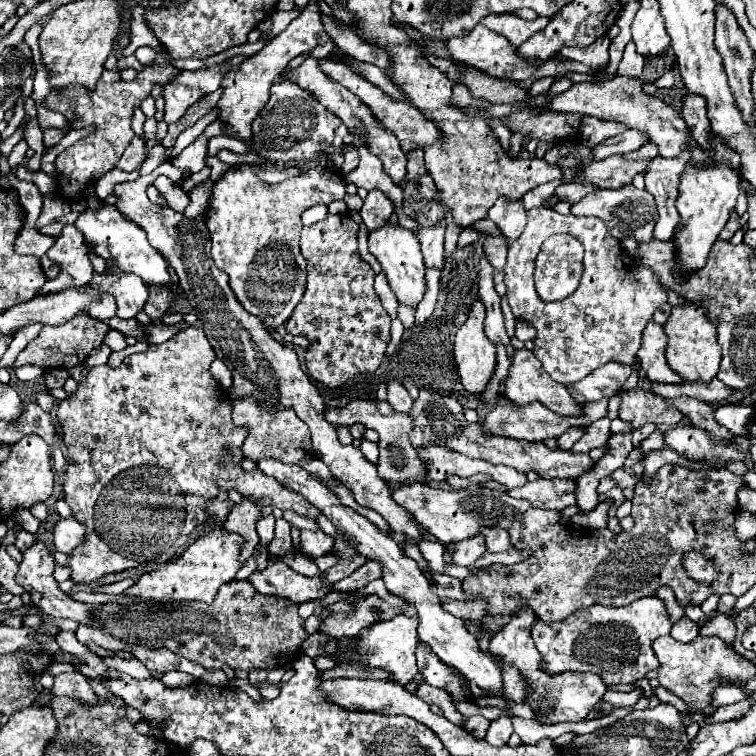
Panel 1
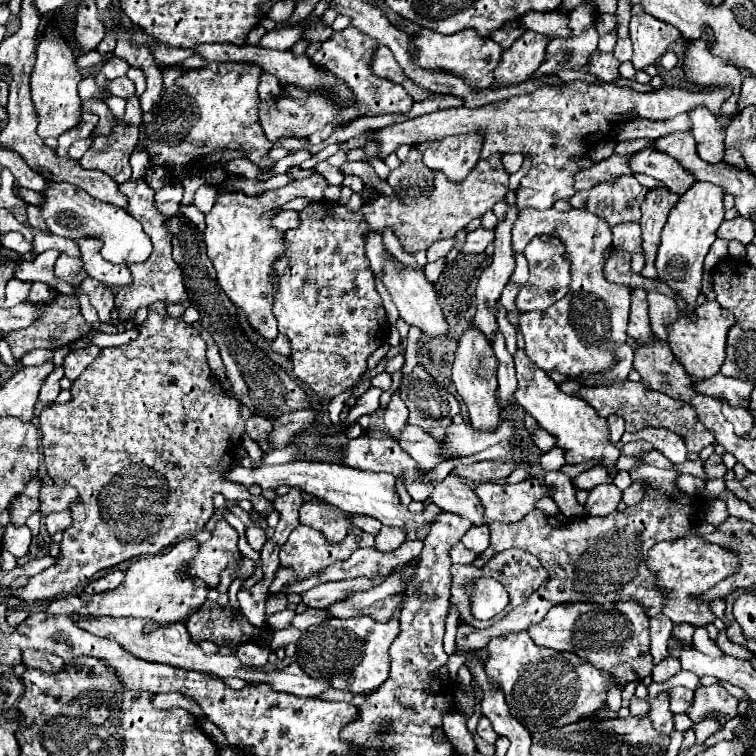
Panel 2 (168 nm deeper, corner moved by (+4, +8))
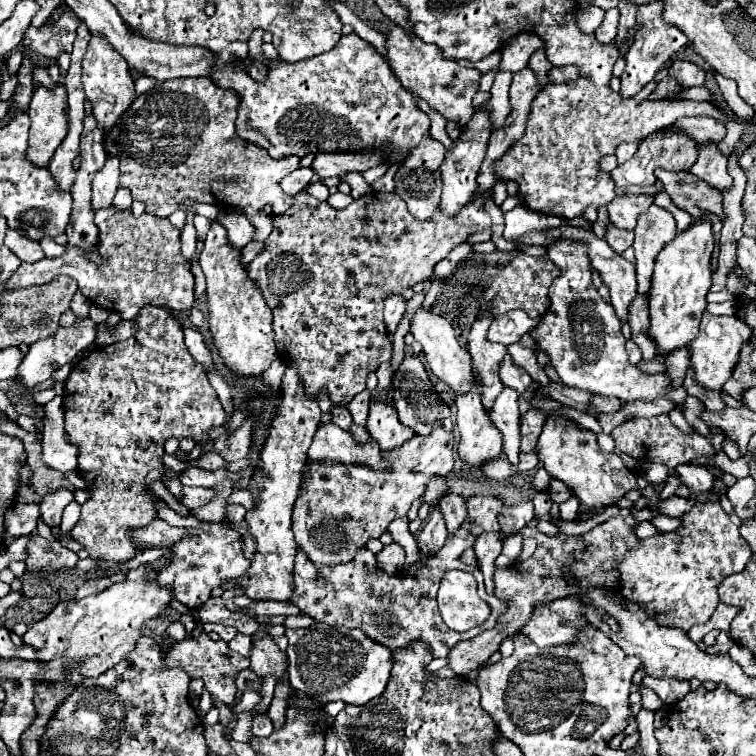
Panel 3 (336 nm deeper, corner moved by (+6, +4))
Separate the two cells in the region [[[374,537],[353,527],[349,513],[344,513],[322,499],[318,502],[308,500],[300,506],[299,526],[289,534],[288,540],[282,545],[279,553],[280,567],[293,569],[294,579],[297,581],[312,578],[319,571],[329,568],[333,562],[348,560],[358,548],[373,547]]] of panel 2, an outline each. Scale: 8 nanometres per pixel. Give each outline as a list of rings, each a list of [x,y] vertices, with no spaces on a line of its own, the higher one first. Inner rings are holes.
[[[303,502],[299,510],[299,525],[311,526],[324,534],[325,539],[333,545],[340,545],[353,527],[351,515],[344,513],[329,502]]]
[[[299,525],[289,534],[288,540],[282,545],[279,553],[280,567],[293,569],[294,579],[297,581],[312,578],[319,571],[329,568],[333,562],[348,560],[348,557],[358,548],[373,547],[374,537],[360,528],[352,527],[340,545],[333,545],[319,530],[314,530],[311,526]]]

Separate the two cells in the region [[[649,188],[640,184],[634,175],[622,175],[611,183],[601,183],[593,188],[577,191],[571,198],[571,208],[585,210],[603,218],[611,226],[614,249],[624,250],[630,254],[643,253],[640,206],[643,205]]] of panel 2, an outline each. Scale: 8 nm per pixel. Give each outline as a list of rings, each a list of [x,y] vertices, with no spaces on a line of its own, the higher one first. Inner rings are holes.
[[[622,175],[611,183],[577,191],[570,203],[571,208],[592,212],[614,227],[623,222],[639,222],[640,206],[648,191],[634,175]]]
[[[623,222],[611,227],[614,249],[624,250],[630,254],[643,253],[641,227],[639,222]]]

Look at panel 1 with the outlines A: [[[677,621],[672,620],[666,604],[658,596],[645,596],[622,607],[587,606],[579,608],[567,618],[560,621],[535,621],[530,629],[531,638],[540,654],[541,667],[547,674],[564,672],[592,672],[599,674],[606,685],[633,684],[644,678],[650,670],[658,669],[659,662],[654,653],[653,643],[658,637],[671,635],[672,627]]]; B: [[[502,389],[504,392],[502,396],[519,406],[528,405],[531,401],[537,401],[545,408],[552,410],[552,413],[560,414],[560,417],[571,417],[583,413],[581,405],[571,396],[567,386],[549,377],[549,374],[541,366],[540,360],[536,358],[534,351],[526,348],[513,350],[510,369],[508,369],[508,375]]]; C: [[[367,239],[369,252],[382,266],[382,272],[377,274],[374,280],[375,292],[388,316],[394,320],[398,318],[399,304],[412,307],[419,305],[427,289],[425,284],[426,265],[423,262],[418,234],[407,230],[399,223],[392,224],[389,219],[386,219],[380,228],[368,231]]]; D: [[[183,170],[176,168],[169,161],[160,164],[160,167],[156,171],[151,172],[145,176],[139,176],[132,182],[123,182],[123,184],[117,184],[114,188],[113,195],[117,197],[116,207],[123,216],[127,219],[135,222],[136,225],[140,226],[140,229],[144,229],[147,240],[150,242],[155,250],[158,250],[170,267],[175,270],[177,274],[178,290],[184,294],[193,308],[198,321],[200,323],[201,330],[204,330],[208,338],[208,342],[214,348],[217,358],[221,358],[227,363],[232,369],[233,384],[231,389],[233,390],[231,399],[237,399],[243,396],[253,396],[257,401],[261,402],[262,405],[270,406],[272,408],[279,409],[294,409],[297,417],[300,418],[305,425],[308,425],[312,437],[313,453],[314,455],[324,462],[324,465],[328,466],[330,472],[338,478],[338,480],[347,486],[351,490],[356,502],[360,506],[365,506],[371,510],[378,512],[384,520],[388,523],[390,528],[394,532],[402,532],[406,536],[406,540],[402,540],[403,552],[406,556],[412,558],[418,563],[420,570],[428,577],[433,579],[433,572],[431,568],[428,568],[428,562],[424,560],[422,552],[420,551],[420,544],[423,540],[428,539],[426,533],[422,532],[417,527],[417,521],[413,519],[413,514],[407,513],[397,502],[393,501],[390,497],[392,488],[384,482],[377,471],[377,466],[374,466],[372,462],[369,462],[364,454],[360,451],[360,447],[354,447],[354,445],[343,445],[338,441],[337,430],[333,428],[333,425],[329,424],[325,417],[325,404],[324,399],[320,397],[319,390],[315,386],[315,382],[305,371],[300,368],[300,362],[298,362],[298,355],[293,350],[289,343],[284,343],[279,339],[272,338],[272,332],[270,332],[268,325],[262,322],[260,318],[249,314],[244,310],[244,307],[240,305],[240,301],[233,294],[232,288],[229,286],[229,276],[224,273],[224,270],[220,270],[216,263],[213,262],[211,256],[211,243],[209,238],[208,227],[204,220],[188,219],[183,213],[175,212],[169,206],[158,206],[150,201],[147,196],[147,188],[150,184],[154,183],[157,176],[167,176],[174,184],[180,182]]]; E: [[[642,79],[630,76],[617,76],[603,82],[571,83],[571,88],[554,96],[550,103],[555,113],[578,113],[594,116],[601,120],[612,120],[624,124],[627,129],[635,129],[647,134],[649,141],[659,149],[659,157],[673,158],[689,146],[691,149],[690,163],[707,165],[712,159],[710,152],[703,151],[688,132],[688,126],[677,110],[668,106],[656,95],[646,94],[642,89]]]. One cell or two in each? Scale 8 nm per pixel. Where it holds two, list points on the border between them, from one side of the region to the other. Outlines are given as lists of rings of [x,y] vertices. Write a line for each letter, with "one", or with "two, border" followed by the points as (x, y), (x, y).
A: one
B: one
C: two, border (383, 270), (387, 284), (399, 303)
D: one
E: one

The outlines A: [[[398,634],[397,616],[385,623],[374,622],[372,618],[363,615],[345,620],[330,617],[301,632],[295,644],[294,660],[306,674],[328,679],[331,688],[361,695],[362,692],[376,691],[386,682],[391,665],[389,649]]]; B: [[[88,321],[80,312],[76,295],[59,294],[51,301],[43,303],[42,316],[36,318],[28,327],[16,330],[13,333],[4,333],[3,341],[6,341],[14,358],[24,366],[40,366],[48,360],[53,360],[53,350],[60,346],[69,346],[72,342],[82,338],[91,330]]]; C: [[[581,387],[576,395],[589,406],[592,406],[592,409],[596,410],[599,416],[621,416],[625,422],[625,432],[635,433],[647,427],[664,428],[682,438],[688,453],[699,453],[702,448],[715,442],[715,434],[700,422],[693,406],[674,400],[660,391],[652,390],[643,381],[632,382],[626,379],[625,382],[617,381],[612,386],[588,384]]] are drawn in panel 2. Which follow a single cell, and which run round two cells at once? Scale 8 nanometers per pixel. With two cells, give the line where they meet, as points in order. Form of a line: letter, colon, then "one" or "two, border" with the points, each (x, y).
A: one
B: two, border (52, 350), (45, 347), (36, 347), (17, 359)
C: one

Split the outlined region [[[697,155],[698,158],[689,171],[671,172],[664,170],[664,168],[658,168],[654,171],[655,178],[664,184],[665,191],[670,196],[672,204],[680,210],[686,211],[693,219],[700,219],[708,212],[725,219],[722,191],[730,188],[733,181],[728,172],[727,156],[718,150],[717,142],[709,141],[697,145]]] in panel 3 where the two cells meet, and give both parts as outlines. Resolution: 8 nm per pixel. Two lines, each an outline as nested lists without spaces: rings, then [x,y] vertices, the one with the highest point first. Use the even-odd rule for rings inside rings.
[[[708,141],[697,145],[697,155],[689,171],[718,191],[730,188],[733,179],[728,172],[728,159],[718,150],[718,143]]]
[[[664,168],[656,169],[654,174],[655,178],[664,184],[672,204],[686,211],[693,219],[700,219],[708,212],[725,219],[723,193],[698,176],[686,170],[671,172]]]

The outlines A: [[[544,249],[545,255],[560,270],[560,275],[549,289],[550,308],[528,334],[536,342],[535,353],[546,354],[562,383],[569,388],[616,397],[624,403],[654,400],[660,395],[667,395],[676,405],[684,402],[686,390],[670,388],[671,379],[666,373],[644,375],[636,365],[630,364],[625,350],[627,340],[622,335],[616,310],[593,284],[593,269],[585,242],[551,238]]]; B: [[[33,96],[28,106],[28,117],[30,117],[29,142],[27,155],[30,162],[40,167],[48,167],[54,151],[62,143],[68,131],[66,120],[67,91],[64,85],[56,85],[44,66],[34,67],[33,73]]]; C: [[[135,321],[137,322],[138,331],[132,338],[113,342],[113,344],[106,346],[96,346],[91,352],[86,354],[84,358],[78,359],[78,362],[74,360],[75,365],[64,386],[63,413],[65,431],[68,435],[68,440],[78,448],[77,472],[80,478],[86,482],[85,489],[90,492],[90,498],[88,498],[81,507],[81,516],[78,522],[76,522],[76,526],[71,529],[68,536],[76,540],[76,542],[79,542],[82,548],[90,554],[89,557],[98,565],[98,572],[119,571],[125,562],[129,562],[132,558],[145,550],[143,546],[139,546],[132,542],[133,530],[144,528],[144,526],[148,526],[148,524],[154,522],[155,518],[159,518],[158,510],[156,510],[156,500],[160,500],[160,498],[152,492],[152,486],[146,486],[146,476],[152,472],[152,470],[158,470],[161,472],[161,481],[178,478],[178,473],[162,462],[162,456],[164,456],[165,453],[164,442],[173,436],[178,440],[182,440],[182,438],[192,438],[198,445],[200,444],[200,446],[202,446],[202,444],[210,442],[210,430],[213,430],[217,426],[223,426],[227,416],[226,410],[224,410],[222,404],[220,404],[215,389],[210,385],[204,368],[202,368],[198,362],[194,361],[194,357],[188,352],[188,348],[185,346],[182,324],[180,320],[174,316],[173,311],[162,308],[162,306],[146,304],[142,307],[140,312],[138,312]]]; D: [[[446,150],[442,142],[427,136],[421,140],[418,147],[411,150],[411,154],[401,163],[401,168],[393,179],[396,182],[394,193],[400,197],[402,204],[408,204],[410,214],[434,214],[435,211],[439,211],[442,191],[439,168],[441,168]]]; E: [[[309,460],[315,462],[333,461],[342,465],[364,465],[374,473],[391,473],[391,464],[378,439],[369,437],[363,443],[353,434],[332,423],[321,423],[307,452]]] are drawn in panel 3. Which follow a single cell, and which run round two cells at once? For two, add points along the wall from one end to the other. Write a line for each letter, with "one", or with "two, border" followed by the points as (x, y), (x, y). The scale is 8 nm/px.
A: one
B: two, border (56, 85), (47, 88), (39, 83), (35, 89)
C: one
D: one
E: one

